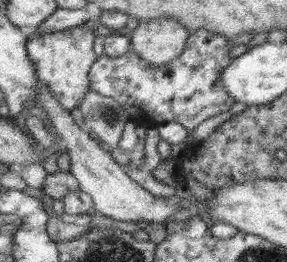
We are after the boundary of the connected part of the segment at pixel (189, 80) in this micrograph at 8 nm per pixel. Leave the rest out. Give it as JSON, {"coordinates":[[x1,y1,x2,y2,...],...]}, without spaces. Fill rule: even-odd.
{"coordinates":[[196,30,191,32,189,42,181,56,162,66,148,62,145,58,137,55,134,50,128,51,121,57,102,54,92,65,90,71,91,88,121,103,122,108,125,108,129,114,130,120,138,123,142,129,147,127,158,128,159,125,178,121,192,135,204,121,218,116,222,112,228,112,234,106,234,102,237,101,226,90,223,81,223,72,233,61,233,58,230,58,231,46,228,42,230,39,226,36,218,36,218,34,208,32,208,30]]}

